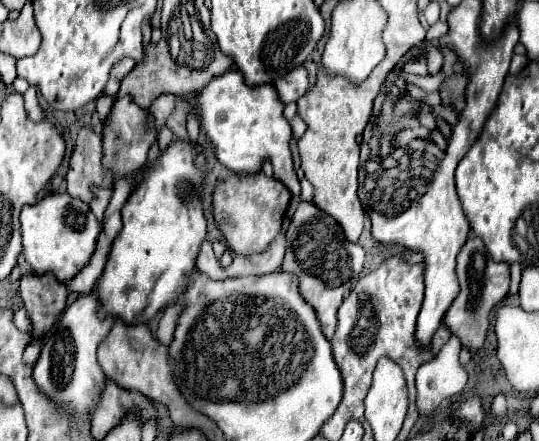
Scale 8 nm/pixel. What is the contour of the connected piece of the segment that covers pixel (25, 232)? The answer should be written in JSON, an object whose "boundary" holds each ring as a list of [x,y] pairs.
{"boundary":[[[50,193],[36,205],[24,207],[20,213],[20,223],[24,257],[28,265],[36,275],[54,273],[60,283],[74,279],[88,265],[100,233],[100,223],[92,215],[90,207],[68,193]]]}

